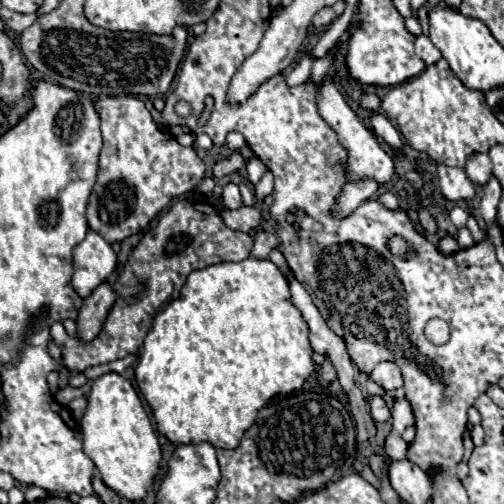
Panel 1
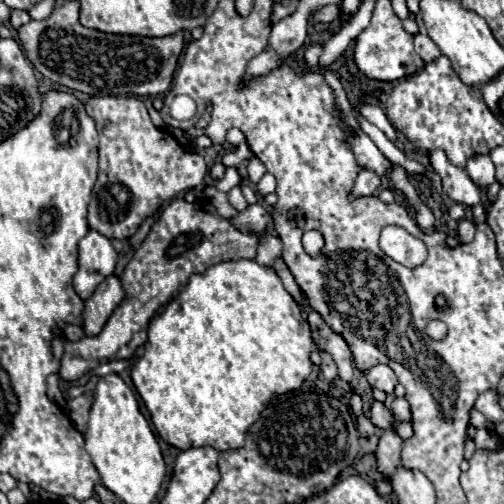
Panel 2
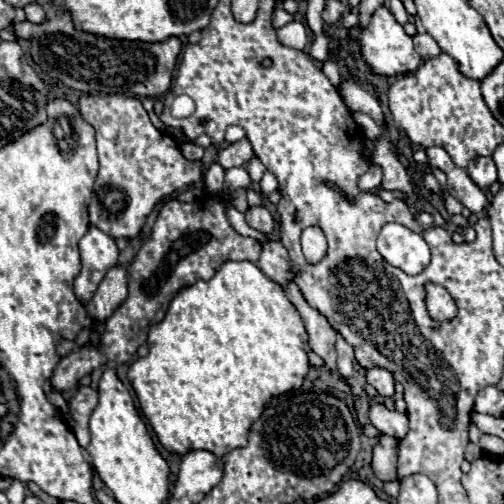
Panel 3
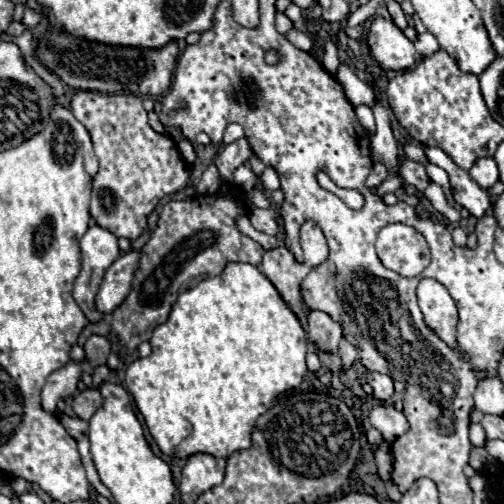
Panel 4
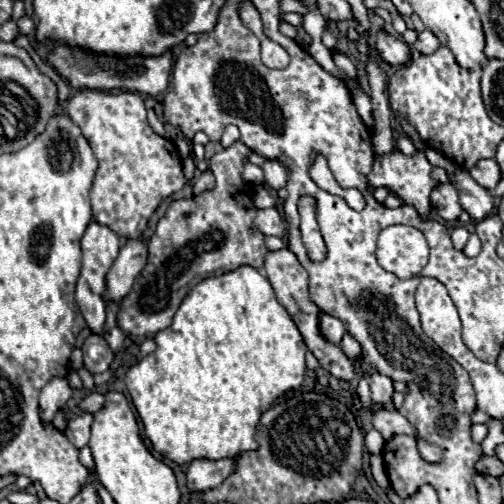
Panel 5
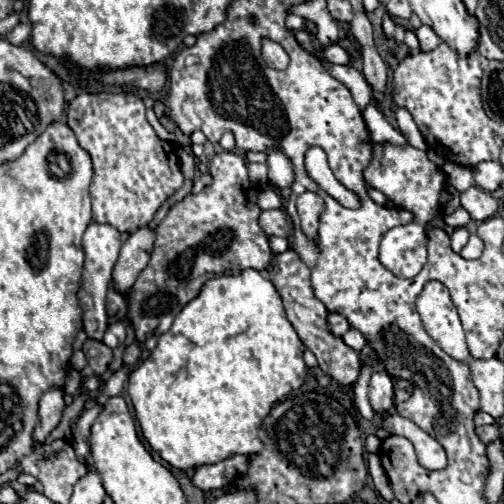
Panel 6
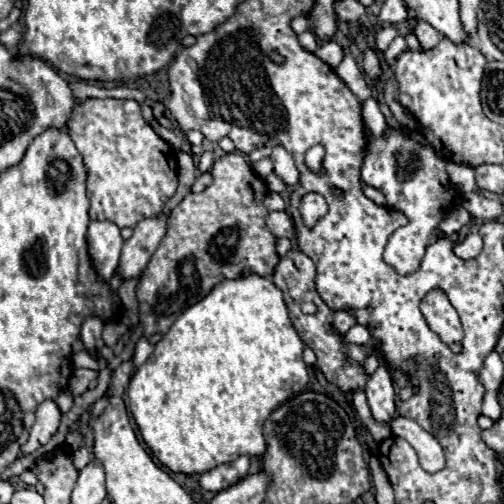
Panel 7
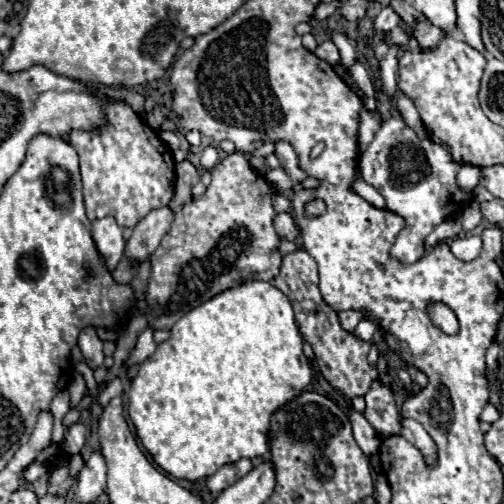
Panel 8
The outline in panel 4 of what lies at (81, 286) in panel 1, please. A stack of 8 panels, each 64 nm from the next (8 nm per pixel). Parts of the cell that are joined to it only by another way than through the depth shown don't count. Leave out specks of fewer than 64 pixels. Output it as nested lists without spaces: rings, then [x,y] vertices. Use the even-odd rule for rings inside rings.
[[[92,222],[88,232],[80,240],[80,248],[82,270],[74,282],[74,300],[82,308],[86,318],[96,324],[102,320],[102,312],[96,306],[96,294],[108,266],[120,256],[118,238],[110,230]]]

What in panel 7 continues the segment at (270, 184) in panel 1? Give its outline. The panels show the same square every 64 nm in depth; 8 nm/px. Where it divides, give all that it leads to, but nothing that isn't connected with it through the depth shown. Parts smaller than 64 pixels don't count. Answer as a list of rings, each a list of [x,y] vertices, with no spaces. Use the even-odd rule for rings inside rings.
[[[274,146],[270,158],[276,164],[274,174],[278,174],[288,186],[294,186],[300,180],[300,172],[298,172],[298,168],[294,164],[294,158],[292,158],[292,154],[284,146]]]

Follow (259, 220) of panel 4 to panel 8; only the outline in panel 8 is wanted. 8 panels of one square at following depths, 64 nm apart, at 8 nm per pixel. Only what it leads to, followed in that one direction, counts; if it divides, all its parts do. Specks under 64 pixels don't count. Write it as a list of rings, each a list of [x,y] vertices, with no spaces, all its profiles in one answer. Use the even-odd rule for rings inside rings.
[[[276,214],[276,220],[274,220],[274,228],[276,232],[286,238],[286,240],[296,240],[300,236],[300,228],[296,226],[292,214]]]

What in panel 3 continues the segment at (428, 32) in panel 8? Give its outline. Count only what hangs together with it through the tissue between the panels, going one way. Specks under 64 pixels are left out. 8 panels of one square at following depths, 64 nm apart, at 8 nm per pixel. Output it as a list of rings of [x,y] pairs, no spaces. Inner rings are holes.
[[[416,34],[414,36],[414,46],[416,46],[416,52],[424,58],[424,60],[428,60],[428,58],[432,58],[432,56],[438,56],[442,50],[440,50],[440,46],[436,44],[436,40],[430,36],[430,34]]]

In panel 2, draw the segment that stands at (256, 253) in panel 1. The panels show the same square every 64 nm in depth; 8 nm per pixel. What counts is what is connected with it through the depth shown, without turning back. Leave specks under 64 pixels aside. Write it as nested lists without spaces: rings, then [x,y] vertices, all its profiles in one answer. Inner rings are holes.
[[[264,234],[260,236],[260,244],[258,244],[258,256],[256,262],[268,268],[274,268],[274,262],[282,258],[282,242],[278,236],[270,236]]]

